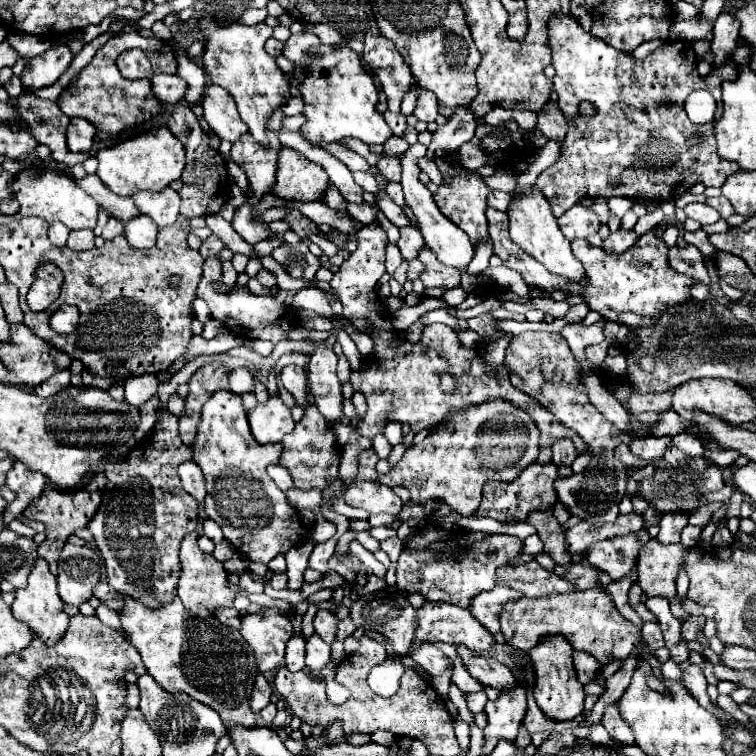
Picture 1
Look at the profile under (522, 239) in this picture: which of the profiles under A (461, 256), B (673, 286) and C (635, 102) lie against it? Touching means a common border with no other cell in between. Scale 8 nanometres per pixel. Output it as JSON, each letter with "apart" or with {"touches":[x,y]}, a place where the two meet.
{"A":"apart","B":{"touches":[580,264]},"C":{"touches":[547,200]}}

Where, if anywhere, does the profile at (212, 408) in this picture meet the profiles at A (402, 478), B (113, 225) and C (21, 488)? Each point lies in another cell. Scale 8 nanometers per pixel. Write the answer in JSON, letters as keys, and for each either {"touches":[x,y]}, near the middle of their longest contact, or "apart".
{"A":"apart","B":"apart","C":"apart"}

